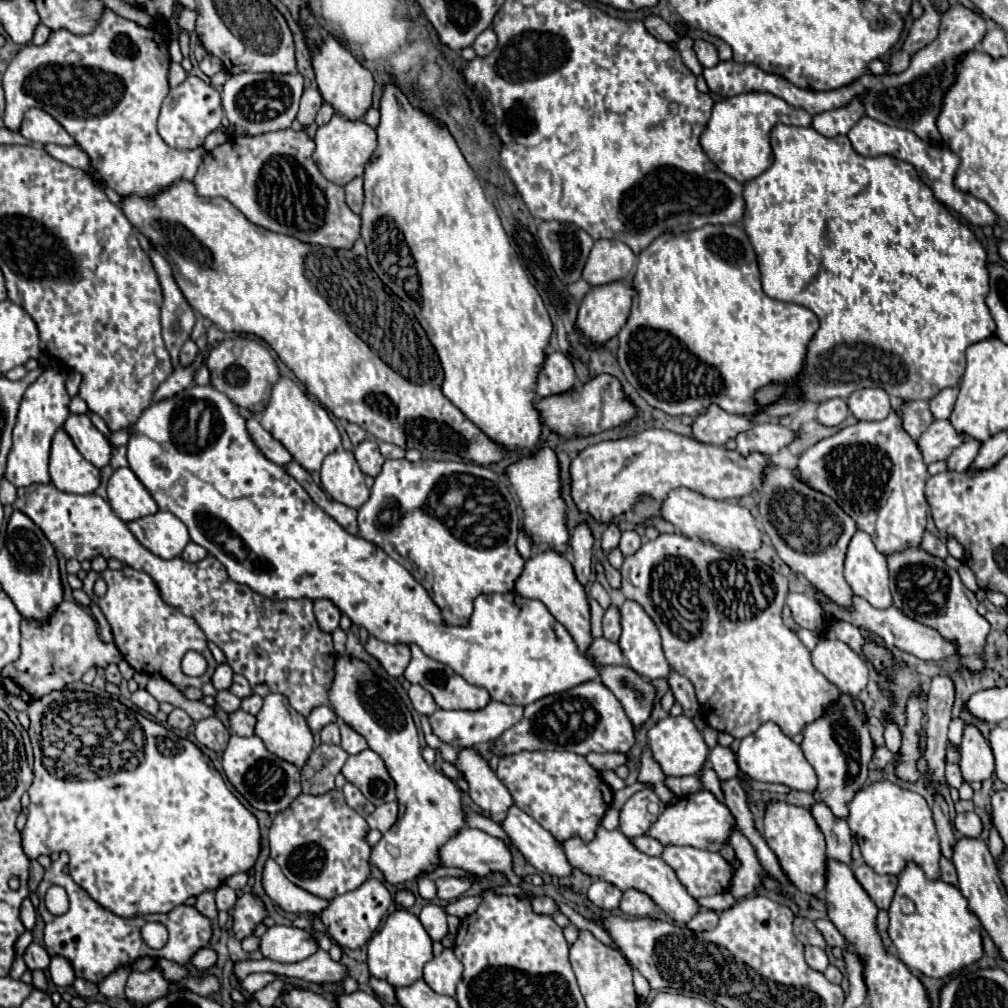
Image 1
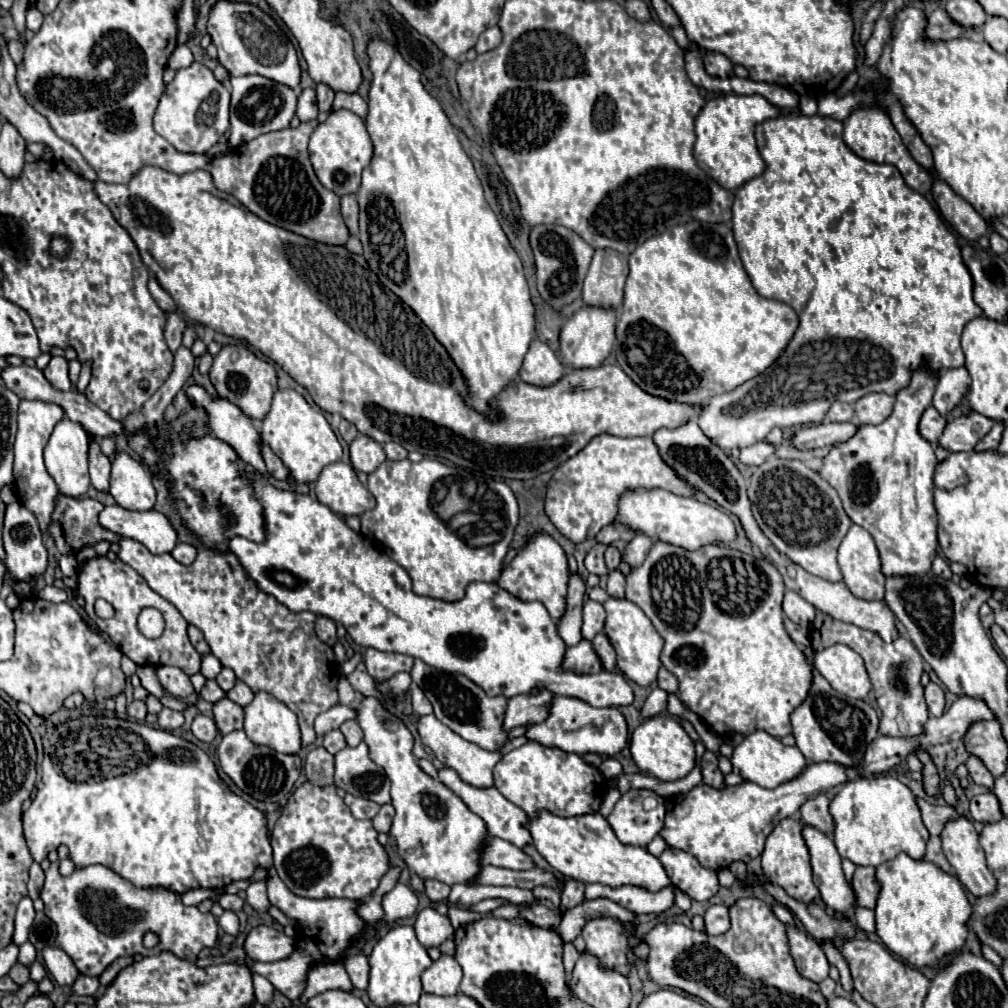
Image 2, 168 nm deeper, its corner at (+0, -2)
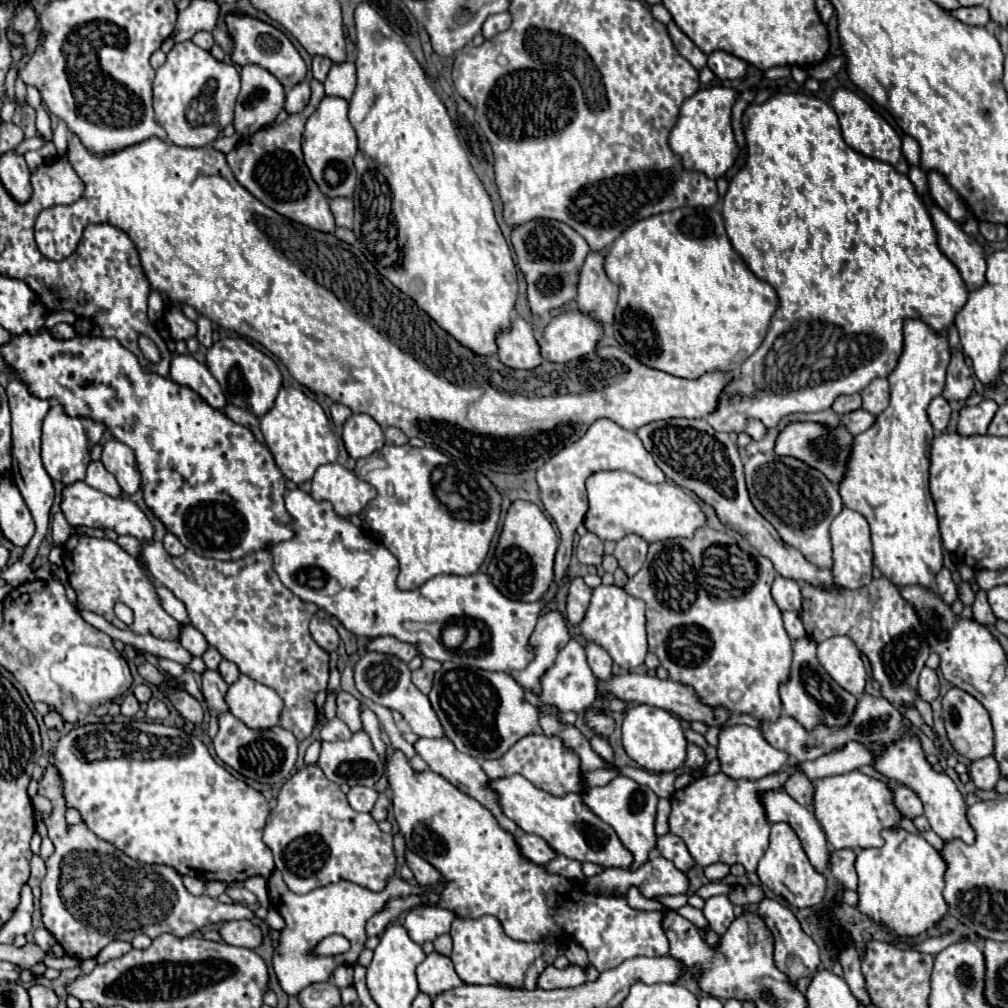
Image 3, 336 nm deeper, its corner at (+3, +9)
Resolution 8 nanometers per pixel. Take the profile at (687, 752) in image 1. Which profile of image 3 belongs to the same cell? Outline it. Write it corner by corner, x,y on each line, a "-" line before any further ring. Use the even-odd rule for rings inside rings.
635,705
625,711
621,729
623,729
623,747
627,755
633,761
637,761
643,769
653,773
665,773
665,771
675,771
685,763
687,739
681,721
669,711
649,705

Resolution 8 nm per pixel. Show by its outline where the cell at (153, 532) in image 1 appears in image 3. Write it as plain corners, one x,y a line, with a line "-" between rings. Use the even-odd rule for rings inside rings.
75,481
61,491
61,511
69,525
85,525
85,527
99,527
99,529
113,529
117,535
131,535
137,539
151,539
153,537
153,525
145,517
145,513
127,499
113,499
93,487
89,487
85,481

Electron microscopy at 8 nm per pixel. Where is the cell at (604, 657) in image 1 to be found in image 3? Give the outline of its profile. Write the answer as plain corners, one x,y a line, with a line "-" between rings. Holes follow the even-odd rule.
569,641
557,655
557,663
555,667
551,667
543,679
541,679
541,685
543,685
543,691
541,695
537,697
535,693
531,691
525,691
525,697
531,705
557,705
561,711
583,711
587,707
591,707
591,703
597,699
597,679
593,675
593,671
589,669
587,665
587,659
585,659
585,649
581,643
577,641

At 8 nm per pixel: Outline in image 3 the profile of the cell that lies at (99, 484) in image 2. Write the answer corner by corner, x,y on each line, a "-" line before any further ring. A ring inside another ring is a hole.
101,461
89,463
85,483
99,489
99,491
103,491
109,497
121,497
121,487
117,485
117,479
103,467

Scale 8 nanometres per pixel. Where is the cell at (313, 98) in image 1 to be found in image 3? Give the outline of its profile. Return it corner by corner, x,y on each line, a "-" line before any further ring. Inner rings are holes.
307,81
297,83
295,87
291,87
287,91
287,97
285,97
285,111
289,115
291,113
301,113
305,109
305,105
309,103
309,95
311,95
311,89
309,89

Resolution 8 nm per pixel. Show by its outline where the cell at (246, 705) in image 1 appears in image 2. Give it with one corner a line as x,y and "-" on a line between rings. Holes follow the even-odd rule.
238,680
236,682
236,686
228,692
228,698
232,700
232,702
236,702
236,704
240,704
242,708
246,708
252,700
254,700
254,692
242,682
242,680

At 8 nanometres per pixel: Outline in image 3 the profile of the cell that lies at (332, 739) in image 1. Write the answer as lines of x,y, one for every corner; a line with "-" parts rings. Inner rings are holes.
331,719
331,721
325,721
321,725
321,739
323,741
335,741
335,739
349,739
353,733
351,729
341,721
341,719

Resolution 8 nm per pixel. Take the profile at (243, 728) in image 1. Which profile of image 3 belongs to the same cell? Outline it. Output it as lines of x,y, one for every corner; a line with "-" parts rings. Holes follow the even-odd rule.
213,669
203,671
201,691
205,695
205,701
207,701
207,707
209,707
209,713
211,713
211,723
209,723
209,731
207,731
207,735
211,739
217,735
217,715
227,711
227,705
225,705
227,689
229,689
229,685
223,681
219,671
213,671

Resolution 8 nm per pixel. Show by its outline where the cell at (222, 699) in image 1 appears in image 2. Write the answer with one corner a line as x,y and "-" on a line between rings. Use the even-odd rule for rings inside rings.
208,680
206,682
206,686
202,688
202,692
200,692
200,696
204,698
204,700
208,700
208,702
212,702
212,704
216,704
216,700
222,700
222,698
226,698
226,692
214,682
214,680

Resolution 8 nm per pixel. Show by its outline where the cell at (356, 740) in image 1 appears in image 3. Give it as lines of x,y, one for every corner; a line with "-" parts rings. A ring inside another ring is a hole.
337,691
337,717
349,725
353,733
361,731
361,703
347,691

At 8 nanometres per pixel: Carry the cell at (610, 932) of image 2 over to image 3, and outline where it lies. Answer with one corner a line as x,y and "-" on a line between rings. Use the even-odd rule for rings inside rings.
389,749
387,761
387,777
389,789
393,793
393,813
399,823
401,833
405,835
407,849
429,861
445,879
447,895
437,901
437,907
449,909
455,917
461,919
477,919
483,915
493,915
501,921
507,937
515,941
543,941
545,937
563,939
569,937
579,943
587,955
589,963
597,971
607,971
621,965
631,957
663,957
669,955
669,941
661,927
663,911
639,911
627,905
627,897
613,895
593,895
587,893
575,881
569,881
561,875
547,873
543,865
531,863
521,855
521,849
515,841
515,835
505,831
493,813
481,805
477,799
459,791
447,779
433,771
415,773
401,751

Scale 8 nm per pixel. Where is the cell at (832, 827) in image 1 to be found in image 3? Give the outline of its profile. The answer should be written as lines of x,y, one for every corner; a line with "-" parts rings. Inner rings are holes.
799,769
793,773
793,777
789,777
789,781
785,781
783,791
787,791
803,807
811,807
813,803
813,783

